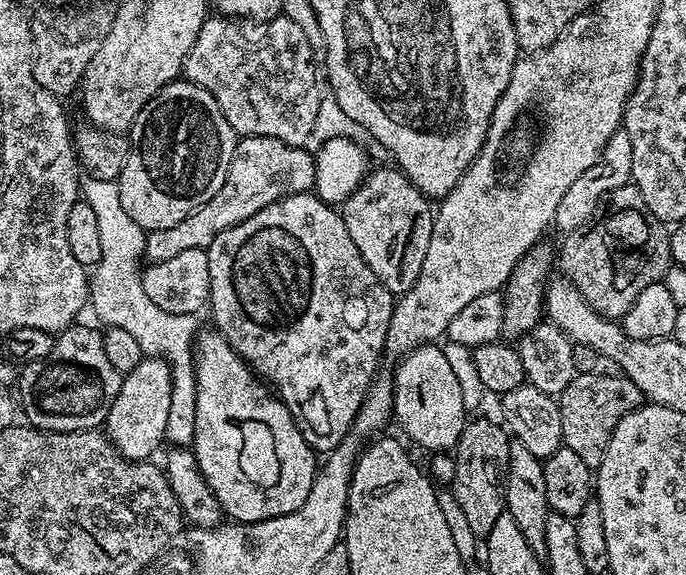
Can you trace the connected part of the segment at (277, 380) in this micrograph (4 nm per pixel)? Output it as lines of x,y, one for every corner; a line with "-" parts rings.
315,194
285,196
282,200
275,200
270,206
258,210
258,214
246,218
246,222
218,234
218,238
214,238
214,242
206,251
212,278
210,309
212,308
212,316
216,319
215,331
219,332
240,355
241,360
251,365
269,385
276,384
275,391
288,405
289,412
296,417
312,451
317,454
331,454
342,442
342,438
346,438
346,434
352,431
352,423
356,421
360,407
374,387
376,371
380,368
380,352
385,351
384,343
388,337
394,303
393,293
389,292
385,284
376,277
374,270
364,261
358,246
354,244
354,238
350,238
346,230
343,215

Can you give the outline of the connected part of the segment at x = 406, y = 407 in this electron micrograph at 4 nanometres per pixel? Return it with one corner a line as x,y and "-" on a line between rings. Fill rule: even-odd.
429,342
403,357
394,379
394,416
404,432
429,453
455,449
466,423
464,396
453,367
446,362
442,347

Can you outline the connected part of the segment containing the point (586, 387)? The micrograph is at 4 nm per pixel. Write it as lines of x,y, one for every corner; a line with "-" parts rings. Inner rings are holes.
577,375
573,384
558,396
564,444
570,450
574,450
574,454
582,454
584,461
593,466
598,466
602,462
620,419
627,412
635,412
642,404
640,388
625,375
615,375

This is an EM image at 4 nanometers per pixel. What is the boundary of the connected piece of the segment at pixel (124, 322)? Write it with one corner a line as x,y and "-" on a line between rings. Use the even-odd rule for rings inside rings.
88,176
82,184
83,203
89,204
98,217
104,257
90,276
90,308
93,308
108,328
130,330
142,346
145,357
158,356
172,366
172,405
170,422
166,424
165,441
172,446
188,446
196,438
197,397
194,367
194,339
197,337
196,316
179,316
154,306
142,290
132,292
138,284
136,263
144,256
146,233
136,224
120,197
120,185
114,180
-
96,272
96,273
95,273
-
193,338
193,340
192,340

